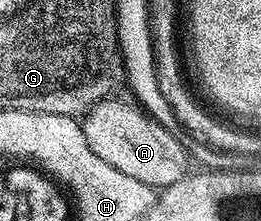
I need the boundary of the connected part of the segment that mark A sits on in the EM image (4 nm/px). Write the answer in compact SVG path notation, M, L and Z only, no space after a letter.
M112 96L98 102L82 115L81 125L85 140L89 140L89 148L93 148L105 164L113 164L117 172L125 172L125 176L133 176L133 180L141 180L141 184L152 188L172 186L184 178L189 170L187 149L138 105L130 101L118 102L117 98Z

